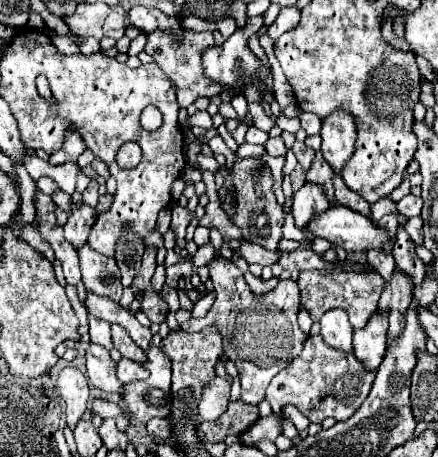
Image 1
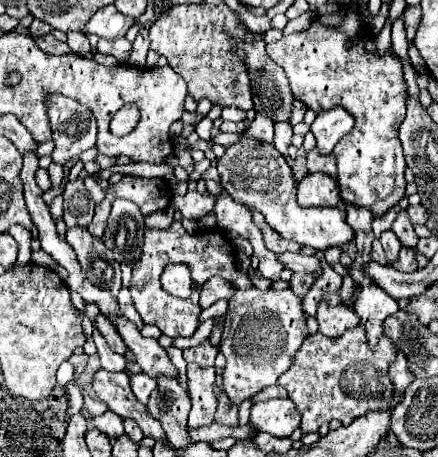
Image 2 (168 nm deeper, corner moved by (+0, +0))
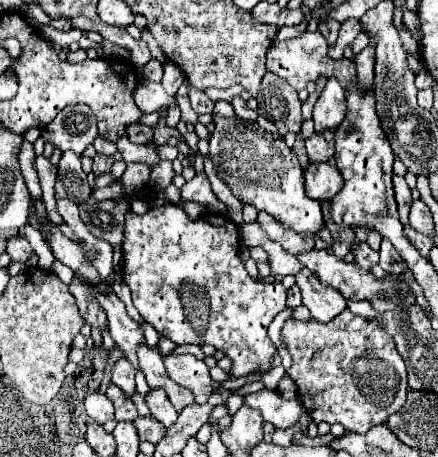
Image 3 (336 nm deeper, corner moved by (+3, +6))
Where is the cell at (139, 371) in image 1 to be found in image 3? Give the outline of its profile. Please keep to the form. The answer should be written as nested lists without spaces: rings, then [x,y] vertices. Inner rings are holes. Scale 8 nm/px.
[[[151,389],[147,395],[145,395],[145,403],[151,411],[151,415],[163,423],[165,427],[169,427],[171,423],[177,421],[177,411],[173,409],[169,397],[165,397],[165,393],[161,393],[161,389]]]

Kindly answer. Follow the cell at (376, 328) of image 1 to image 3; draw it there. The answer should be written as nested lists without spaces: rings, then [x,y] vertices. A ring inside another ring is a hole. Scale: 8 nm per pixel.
[[[353,243],[351,253],[355,255],[355,265],[361,265],[361,269],[373,269],[379,263],[379,253],[367,243]]]

